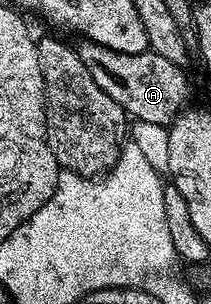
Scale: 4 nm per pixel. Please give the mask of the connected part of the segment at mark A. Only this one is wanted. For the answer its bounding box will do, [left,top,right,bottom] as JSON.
[76,40,190,127]

